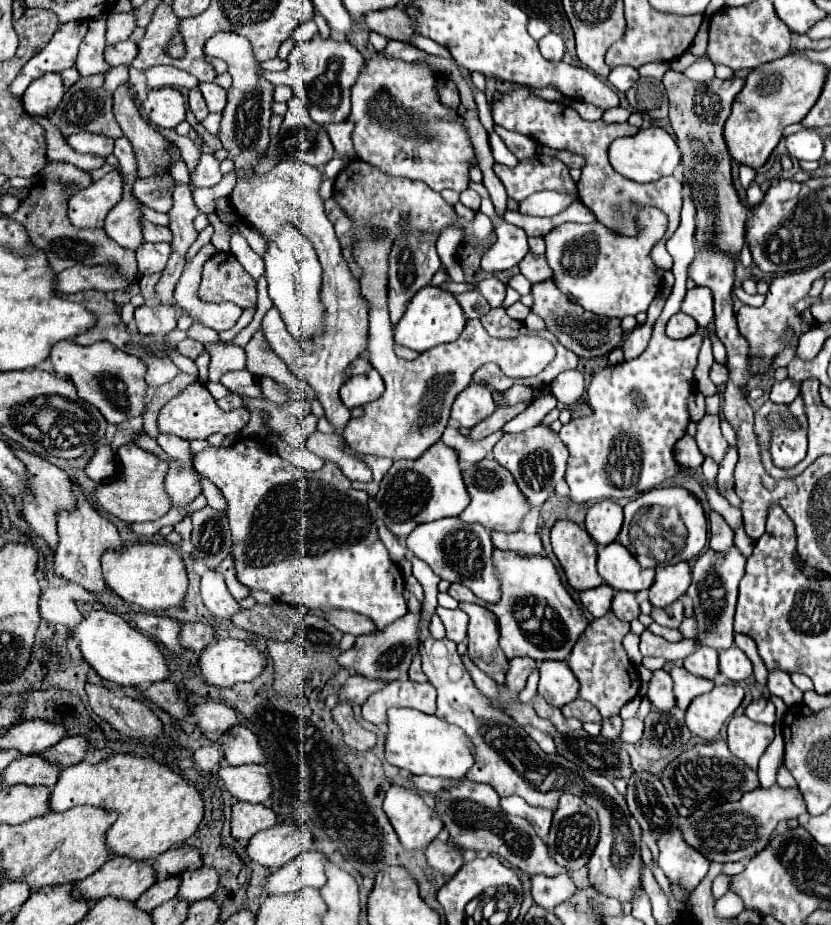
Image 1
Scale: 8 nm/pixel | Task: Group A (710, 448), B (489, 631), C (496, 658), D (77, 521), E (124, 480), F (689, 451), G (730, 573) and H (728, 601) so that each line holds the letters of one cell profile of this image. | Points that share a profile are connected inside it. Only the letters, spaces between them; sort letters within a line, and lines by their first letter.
A
B C
D
E
F
G H

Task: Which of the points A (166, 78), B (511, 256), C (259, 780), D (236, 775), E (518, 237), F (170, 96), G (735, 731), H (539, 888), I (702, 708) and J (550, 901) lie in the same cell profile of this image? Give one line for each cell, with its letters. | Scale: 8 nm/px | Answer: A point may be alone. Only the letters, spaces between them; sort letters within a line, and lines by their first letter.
A
B E
C D
F
G
H J
I

